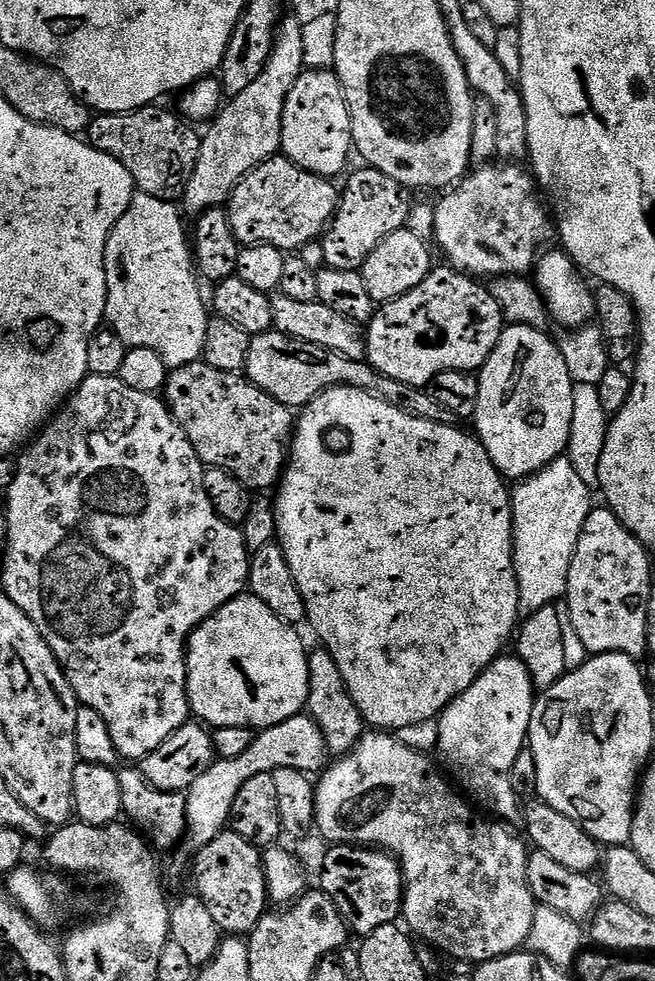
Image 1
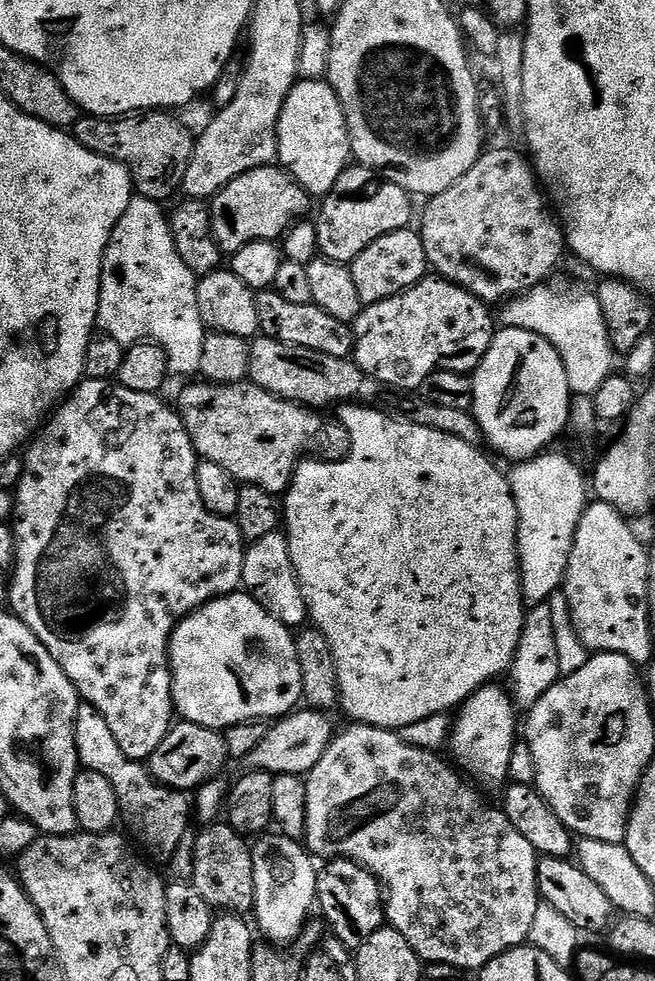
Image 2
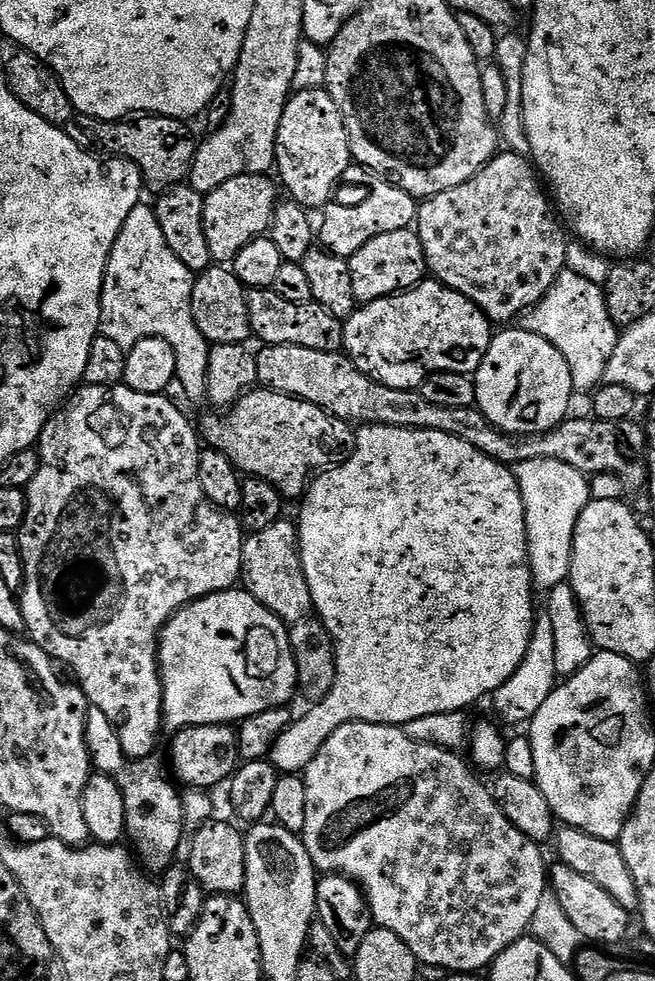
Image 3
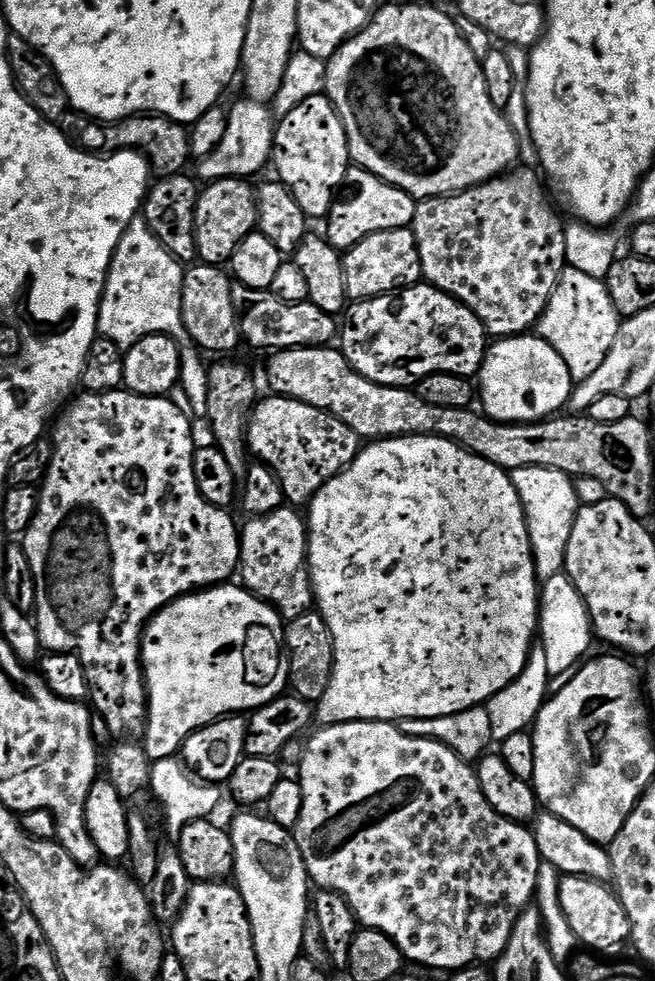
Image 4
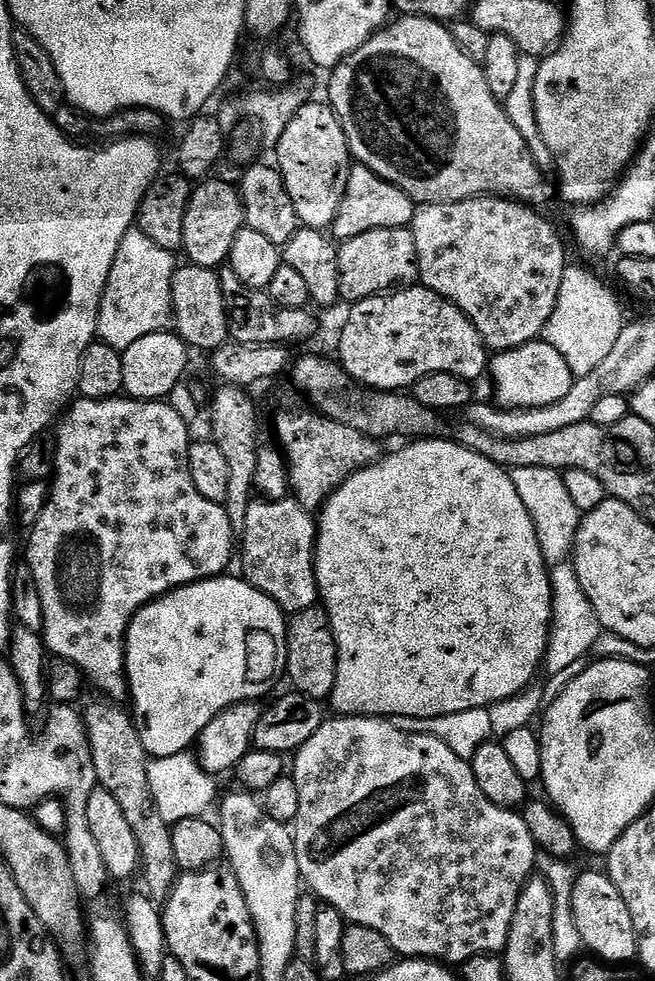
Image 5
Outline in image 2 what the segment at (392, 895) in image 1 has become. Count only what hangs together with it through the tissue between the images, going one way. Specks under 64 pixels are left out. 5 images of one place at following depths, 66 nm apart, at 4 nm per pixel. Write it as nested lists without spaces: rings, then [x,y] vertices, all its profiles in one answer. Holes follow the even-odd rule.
[[[337,858],[327,861],[319,869],[316,878],[316,904],[318,910],[324,914],[325,920],[332,927],[331,935],[340,940],[349,950],[355,950],[370,938],[379,928],[386,924],[386,893],[375,874],[369,868],[364,868],[361,864],[355,864],[353,860]]]

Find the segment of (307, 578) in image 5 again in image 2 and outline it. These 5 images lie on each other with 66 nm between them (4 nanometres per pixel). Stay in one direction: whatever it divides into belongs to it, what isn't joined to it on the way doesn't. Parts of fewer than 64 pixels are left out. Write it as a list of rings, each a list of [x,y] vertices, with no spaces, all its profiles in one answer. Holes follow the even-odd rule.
[[[283,531],[266,534],[266,538],[253,540],[245,547],[242,588],[260,603],[262,610],[278,618],[278,622],[285,624],[288,629],[296,630],[309,623],[306,598],[302,594],[298,570],[294,570],[294,558],[290,558],[288,538]]]

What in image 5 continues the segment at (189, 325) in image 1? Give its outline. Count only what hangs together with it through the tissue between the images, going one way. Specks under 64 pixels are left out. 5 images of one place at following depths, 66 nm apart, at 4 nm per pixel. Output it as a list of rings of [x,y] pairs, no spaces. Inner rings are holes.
[[[135,226],[124,235],[112,263],[96,319],[96,336],[103,343],[123,350],[134,346],[138,338],[146,338],[146,334],[173,327],[172,279],[178,267],[176,259],[173,253],[150,242],[150,238]]]

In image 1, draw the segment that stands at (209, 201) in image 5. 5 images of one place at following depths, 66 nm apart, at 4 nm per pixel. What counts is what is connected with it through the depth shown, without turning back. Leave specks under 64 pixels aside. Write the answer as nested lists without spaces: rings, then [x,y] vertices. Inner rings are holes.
[[[282,154],[257,166],[241,180],[226,201],[228,221],[241,245],[272,244],[285,254],[295,253],[311,240],[320,240],[336,214],[340,192],[331,179],[315,176]]]

